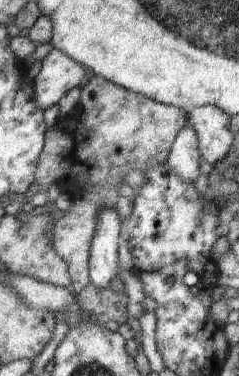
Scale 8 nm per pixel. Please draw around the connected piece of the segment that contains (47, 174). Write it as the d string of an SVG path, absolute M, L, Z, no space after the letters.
M89 74L82 85L79 104L75 107L72 116L59 118L53 127L46 130L44 145L38 158L29 194L47 191L51 185L63 187L73 194L71 207L56 218L52 226L52 245L57 254L67 263L72 280L71 291L75 295L89 280L88 255L98 214L103 209L115 209L116 201L120 196L117 187L125 183L124 174L130 168L144 173L157 163L167 162L171 145L175 140L174 136L177 136L186 120L187 113L182 108L158 103L148 96L131 92L99 75Z

